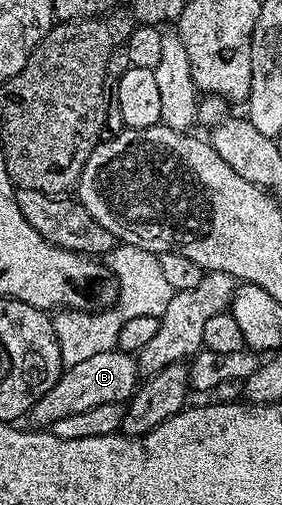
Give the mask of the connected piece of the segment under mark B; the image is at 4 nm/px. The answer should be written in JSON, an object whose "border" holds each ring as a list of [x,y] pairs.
{"border":[[[121,350],[96,354],[85,362],[68,366],[56,384],[41,396],[27,414],[30,426],[35,429],[52,428],[55,421],[94,409],[99,405],[123,403],[130,400],[138,388],[141,379],[136,358]]]}

